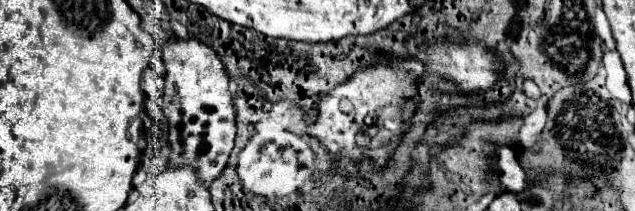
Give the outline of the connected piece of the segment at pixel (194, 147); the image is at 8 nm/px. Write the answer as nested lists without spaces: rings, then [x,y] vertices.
[[[179,39],[165,41],[165,43],[161,43],[161,53],[163,53],[163,59],[165,59],[165,69],[167,69],[167,75],[165,75],[165,97],[163,97],[163,107],[161,107],[163,117],[167,119],[167,145],[169,145],[169,149],[171,149],[167,165],[169,165],[169,167],[195,167],[195,169],[199,171],[199,179],[201,179],[203,183],[211,183],[211,181],[215,181],[215,179],[221,175],[221,171],[225,169],[225,165],[227,165],[227,161],[229,161],[229,155],[231,155],[231,149],[233,149],[233,145],[235,145],[235,107],[233,107],[233,95],[231,95],[231,91],[229,91],[229,77],[227,77],[221,61],[219,61],[219,57],[215,55],[215,51],[211,51],[211,47],[203,45],[203,43],[197,41],[197,39],[189,39],[189,41],[179,41]]]

